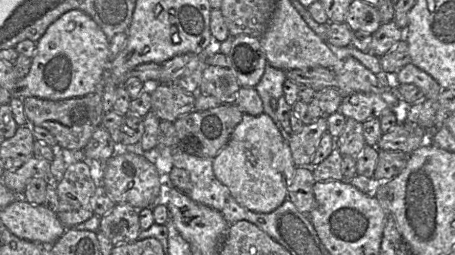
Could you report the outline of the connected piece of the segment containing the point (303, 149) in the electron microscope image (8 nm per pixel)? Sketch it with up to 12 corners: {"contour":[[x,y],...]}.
{"contour":[[327,116],[290,135],[296,167],[310,164],[327,127]]}

